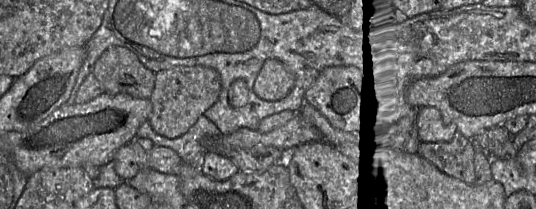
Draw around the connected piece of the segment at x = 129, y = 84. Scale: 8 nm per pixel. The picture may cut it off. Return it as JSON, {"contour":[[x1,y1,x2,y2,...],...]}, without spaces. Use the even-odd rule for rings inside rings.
{"contour":[[112,46,105,50,96,61,92,72,105,93,110,95,127,94,135,98,149,99,155,86,155,73,144,66,133,51,122,46]]}

